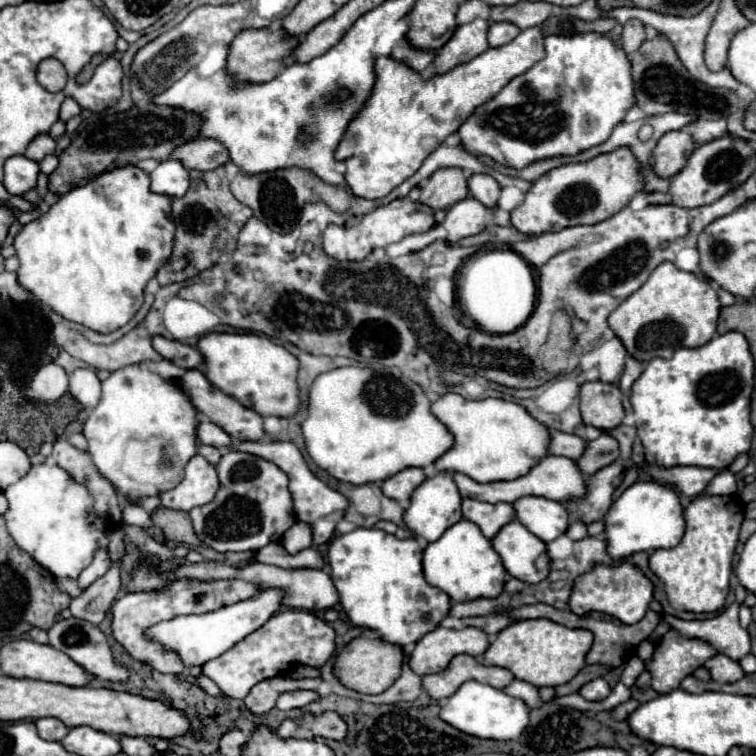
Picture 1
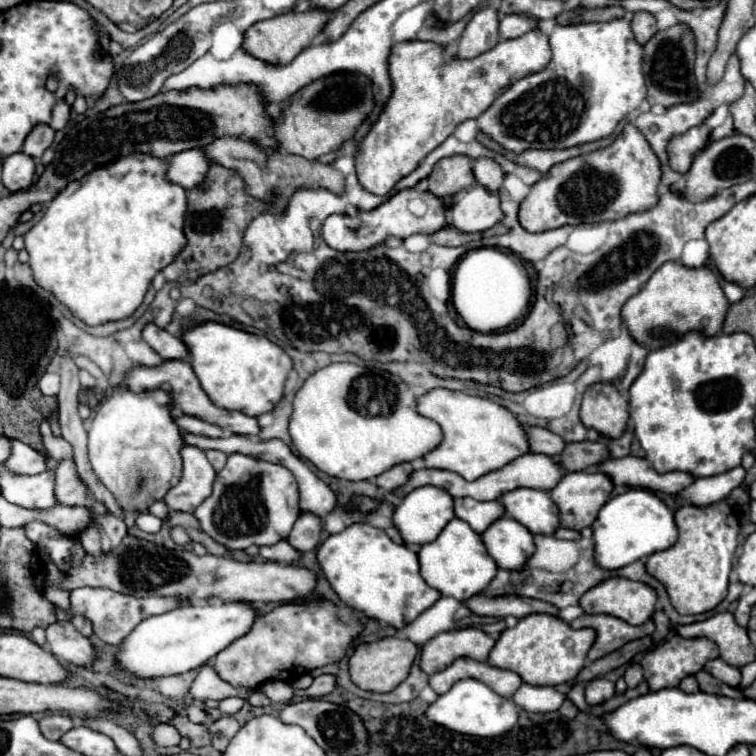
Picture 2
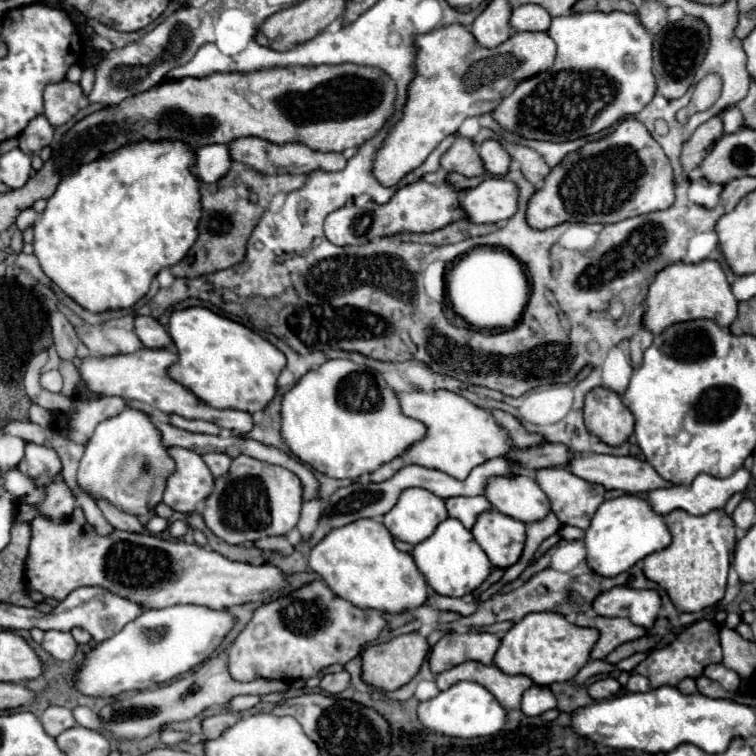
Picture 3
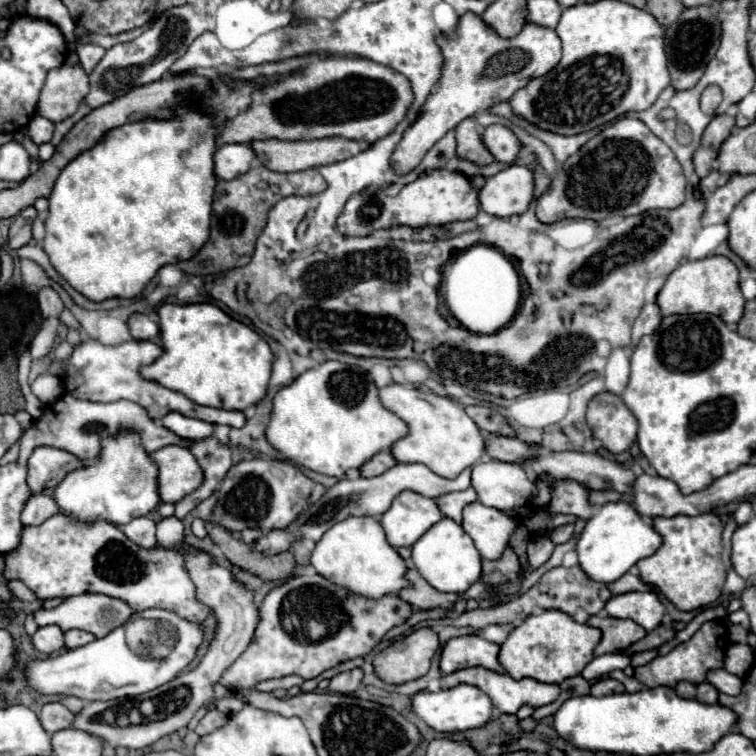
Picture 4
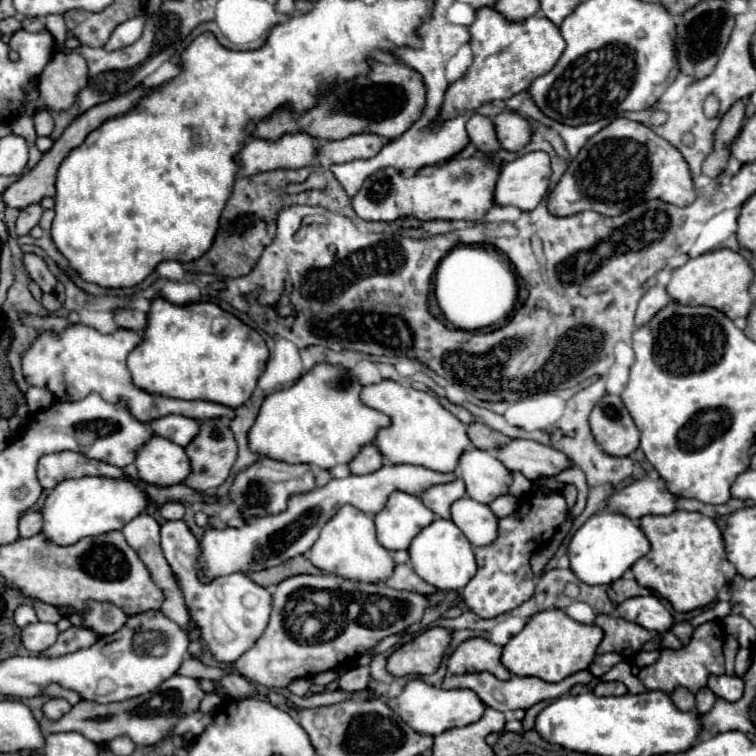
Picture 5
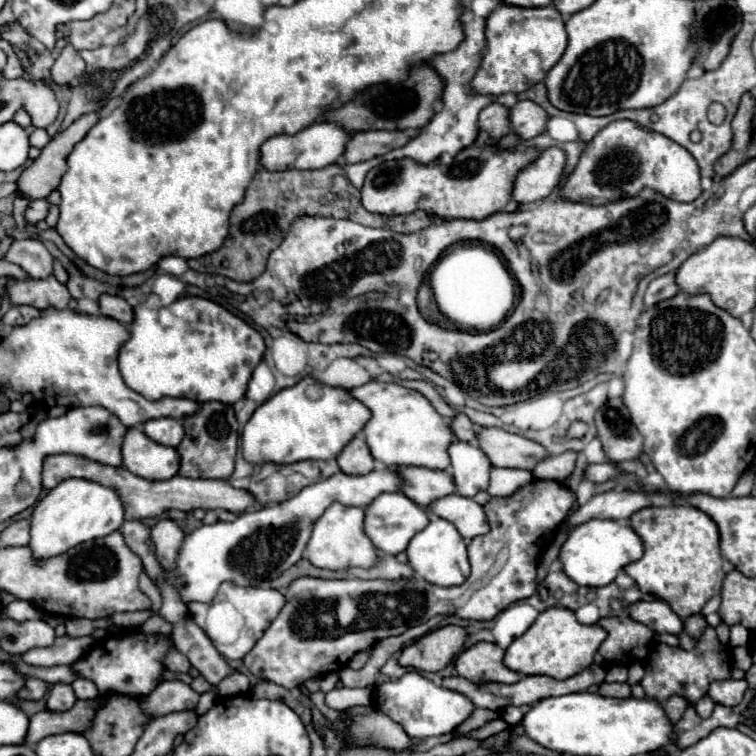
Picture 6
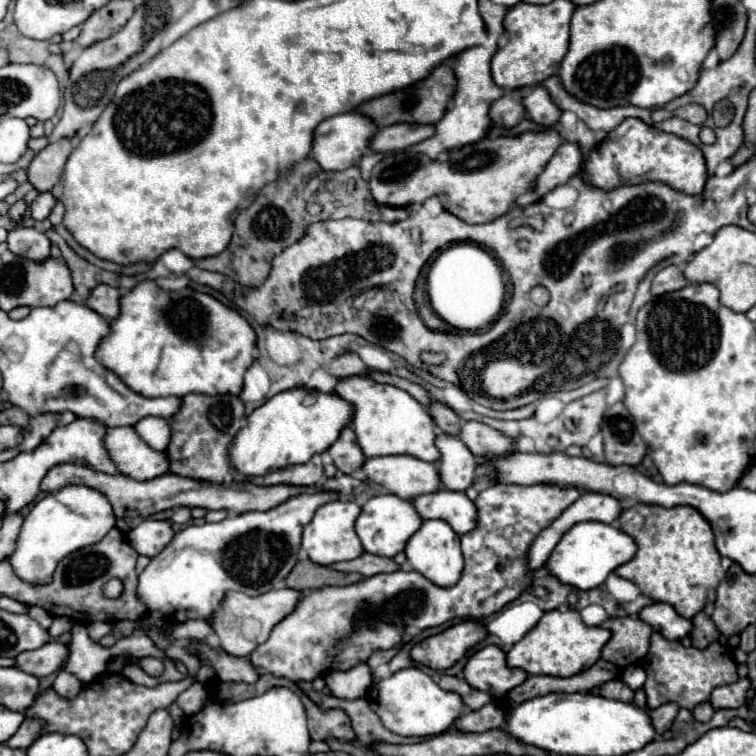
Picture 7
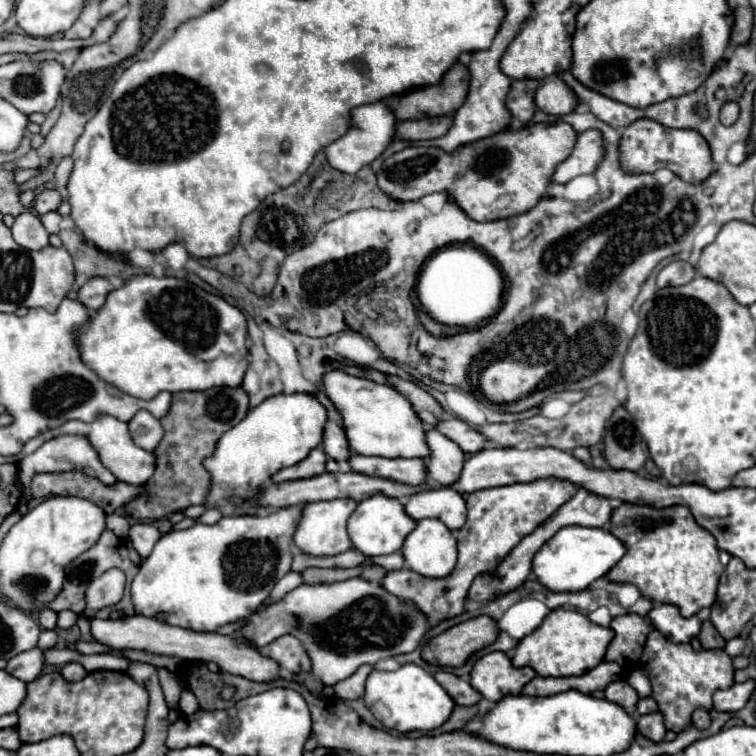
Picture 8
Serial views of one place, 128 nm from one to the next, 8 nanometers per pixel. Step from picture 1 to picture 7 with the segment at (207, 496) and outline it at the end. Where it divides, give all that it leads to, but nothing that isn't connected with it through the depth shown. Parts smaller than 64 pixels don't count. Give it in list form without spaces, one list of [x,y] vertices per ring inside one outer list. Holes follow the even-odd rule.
[[[132,426],[106,428],[104,448],[118,472],[134,480],[152,480],[168,472],[166,454],[152,450]]]

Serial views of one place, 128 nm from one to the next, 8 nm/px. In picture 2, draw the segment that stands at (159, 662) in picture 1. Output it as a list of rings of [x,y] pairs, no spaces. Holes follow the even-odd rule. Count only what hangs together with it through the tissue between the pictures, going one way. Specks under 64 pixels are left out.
[[[76,588],[70,592],[70,610],[68,610],[68,620],[72,620],[76,614],[88,618],[92,622],[92,630],[94,634],[106,642],[106,644],[120,644],[136,624],[140,624],[144,618],[154,616],[154,614],[162,614],[168,612],[176,606],[180,606],[182,602],[178,598],[158,598],[158,596],[150,596],[150,598],[134,598],[134,596],[126,596],[108,588]]]

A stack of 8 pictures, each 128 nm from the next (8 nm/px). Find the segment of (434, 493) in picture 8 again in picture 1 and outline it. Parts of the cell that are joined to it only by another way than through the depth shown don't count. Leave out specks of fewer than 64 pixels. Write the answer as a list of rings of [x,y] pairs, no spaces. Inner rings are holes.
[[[518,520],[508,522],[492,538],[496,554],[502,558],[506,572],[514,578],[536,584],[548,574],[546,544],[528,532]]]

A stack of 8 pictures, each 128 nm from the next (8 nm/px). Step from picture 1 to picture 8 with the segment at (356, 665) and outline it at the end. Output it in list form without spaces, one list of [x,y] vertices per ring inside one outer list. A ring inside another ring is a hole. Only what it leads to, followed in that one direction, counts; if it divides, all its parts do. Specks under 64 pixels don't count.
[[[476,616],[462,624],[456,624],[432,638],[422,648],[422,658],[436,666],[458,668],[478,650],[490,646],[498,638],[496,620],[490,616]]]

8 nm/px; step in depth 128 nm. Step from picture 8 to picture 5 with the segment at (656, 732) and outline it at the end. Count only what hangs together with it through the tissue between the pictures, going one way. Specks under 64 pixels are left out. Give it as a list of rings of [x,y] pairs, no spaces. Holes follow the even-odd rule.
[[[676,688],[676,690],[670,694],[670,698],[672,698],[672,702],[674,702],[674,706],[676,706],[678,710],[682,710],[682,712],[694,710],[696,700],[694,700],[694,694],[692,694],[690,690],[686,690],[686,688]]]

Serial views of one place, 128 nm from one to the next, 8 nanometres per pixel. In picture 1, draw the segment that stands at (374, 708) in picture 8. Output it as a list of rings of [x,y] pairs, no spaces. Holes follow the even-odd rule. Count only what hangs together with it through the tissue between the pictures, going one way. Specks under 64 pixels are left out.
[[[468,680],[440,708],[440,718],[450,726],[456,726],[456,730],[464,730],[464,734],[492,740],[516,740],[528,726],[528,712],[530,710],[522,700],[512,698],[506,692],[496,690],[488,684]]]

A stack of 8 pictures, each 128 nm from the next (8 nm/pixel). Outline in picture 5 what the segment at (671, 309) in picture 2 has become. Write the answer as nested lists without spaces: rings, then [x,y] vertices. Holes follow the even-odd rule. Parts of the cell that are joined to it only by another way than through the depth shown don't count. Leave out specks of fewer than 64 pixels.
[[[720,248],[720,250],[712,250],[706,252],[702,256],[690,258],[684,266],[676,268],[672,272],[672,280],[668,282],[668,294],[672,296],[672,300],[686,304],[686,306],[712,306],[720,312],[724,312],[730,320],[736,320],[738,316],[748,316],[750,308],[752,308],[752,298],[748,294],[750,282],[754,278],[754,270],[750,266],[750,262],[728,248]]]

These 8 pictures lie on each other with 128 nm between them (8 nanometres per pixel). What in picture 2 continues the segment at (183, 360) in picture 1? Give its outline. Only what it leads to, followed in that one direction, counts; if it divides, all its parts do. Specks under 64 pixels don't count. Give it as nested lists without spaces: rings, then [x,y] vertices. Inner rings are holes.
[[[152,322],[142,328],[142,340],[148,342],[148,346],[164,360],[174,360],[174,358],[182,360],[188,356],[188,350],[180,338],[172,336],[164,328],[158,328]]]

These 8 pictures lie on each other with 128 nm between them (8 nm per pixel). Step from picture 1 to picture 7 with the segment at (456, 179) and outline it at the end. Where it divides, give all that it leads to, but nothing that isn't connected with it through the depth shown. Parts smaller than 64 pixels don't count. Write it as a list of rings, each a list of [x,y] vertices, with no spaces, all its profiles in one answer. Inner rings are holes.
[[[510,90],[504,98],[496,100],[490,108],[490,118],[494,124],[502,124],[504,128],[516,126],[526,116],[526,108],[522,104],[520,90]]]

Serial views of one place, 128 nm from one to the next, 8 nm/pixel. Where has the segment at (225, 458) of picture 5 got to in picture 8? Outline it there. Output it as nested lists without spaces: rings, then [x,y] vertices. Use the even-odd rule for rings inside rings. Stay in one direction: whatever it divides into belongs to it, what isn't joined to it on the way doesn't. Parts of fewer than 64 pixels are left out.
[[[242,386],[238,388],[210,388],[202,392],[176,392],[172,394],[172,406],[160,424],[164,428],[164,438],[154,450],[156,470],[152,478],[144,484],[144,494],[124,504],[128,516],[136,520],[158,520],[180,512],[194,504],[204,504],[210,474],[202,466],[202,460],[214,452],[218,438],[236,426],[248,412],[248,394]]]

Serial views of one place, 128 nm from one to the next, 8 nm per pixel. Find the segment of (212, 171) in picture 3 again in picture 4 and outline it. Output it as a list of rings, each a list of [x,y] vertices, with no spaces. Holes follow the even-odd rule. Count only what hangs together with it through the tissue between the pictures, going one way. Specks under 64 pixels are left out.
[[[224,144],[214,156],[216,176],[222,180],[238,178],[240,174],[246,174],[256,158],[256,152],[250,144]]]

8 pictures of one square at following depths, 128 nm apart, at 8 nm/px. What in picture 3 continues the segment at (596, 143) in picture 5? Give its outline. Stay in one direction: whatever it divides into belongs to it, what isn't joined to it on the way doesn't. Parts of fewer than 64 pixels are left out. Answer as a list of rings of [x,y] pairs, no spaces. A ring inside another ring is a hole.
[[[626,118],[618,128],[568,154],[546,176],[544,186],[528,202],[526,220],[544,230],[562,222],[620,222],[624,218],[666,210],[674,204],[674,174],[662,146],[642,122]]]

